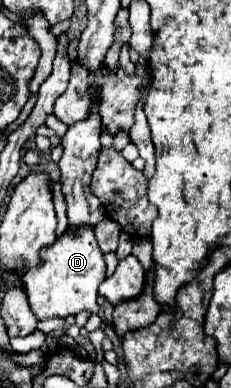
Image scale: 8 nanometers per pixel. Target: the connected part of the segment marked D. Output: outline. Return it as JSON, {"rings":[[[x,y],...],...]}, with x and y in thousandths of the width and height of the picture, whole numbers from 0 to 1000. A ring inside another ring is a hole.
{"rings":[[[355,590],[312,611],[312,601],[277,601],[234,631],[190,642],[190,683],[173,693],[130,693],[104,704],[95,729],[121,760],[139,807],[190,822],[286,822],[303,812],[338,812],[346,802],[424,807],[424,735],[459,714],[459,678],[450,652],[433,647],[407,595]]]}

